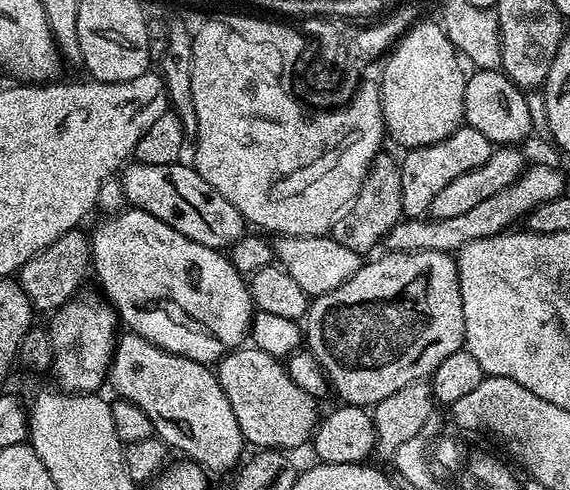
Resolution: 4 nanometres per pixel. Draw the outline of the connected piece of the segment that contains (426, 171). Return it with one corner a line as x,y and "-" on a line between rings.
468,125
458,127
455,133
451,133
451,137
447,137
435,145
406,150
405,159
400,160
405,215
409,217
424,216
428,212
431,201
435,201
439,189
451,185
451,181
455,181
455,177
463,177
463,173
483,165
483,161
487,161
490,150
489,139
483,137
483,133
479,133
479,129

